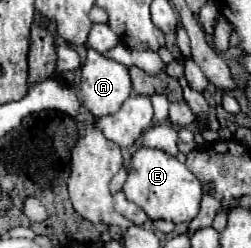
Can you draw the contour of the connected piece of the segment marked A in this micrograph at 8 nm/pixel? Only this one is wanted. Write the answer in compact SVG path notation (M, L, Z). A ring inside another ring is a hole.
M90 48L88 58L82 64L82 104L98 118L102 114L118 112L130 92L128 68Z

